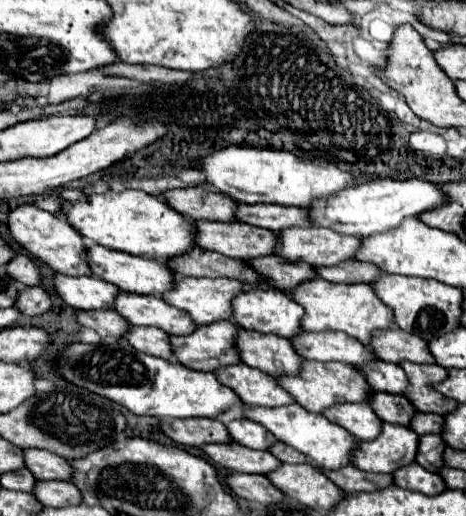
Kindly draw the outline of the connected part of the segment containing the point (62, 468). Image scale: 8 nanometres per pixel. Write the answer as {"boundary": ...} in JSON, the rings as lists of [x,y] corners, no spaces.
{"boundary":[[[25,449],[25,465],[27,469],[41,481],[71,481],[73,465],[67,459],[53,455],[43,449]]]}

